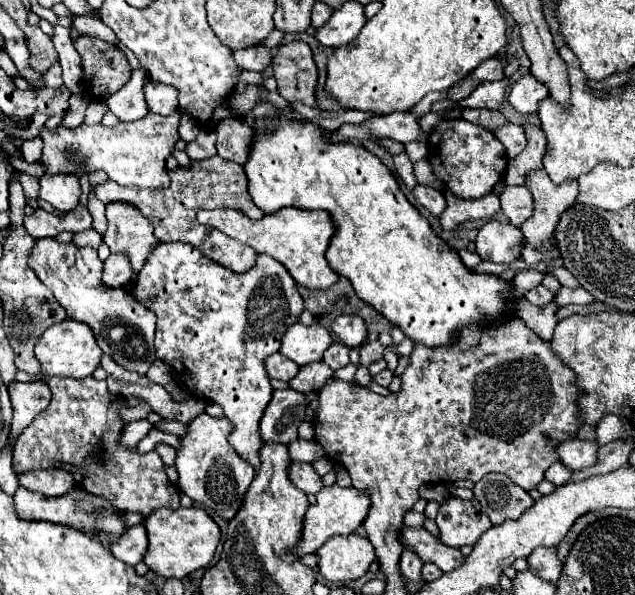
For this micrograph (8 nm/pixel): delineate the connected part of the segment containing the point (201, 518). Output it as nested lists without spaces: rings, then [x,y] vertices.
[[[180,507],[176,511],[156,509],[148,515],[148,519],[144,519],[144,527],[148,533],[148,551],[144,555],[144,563],[150,571],[166,579],[182,579],[196,569],[206,567],[212,561],[220,541],[218,525],[200,507]]]

